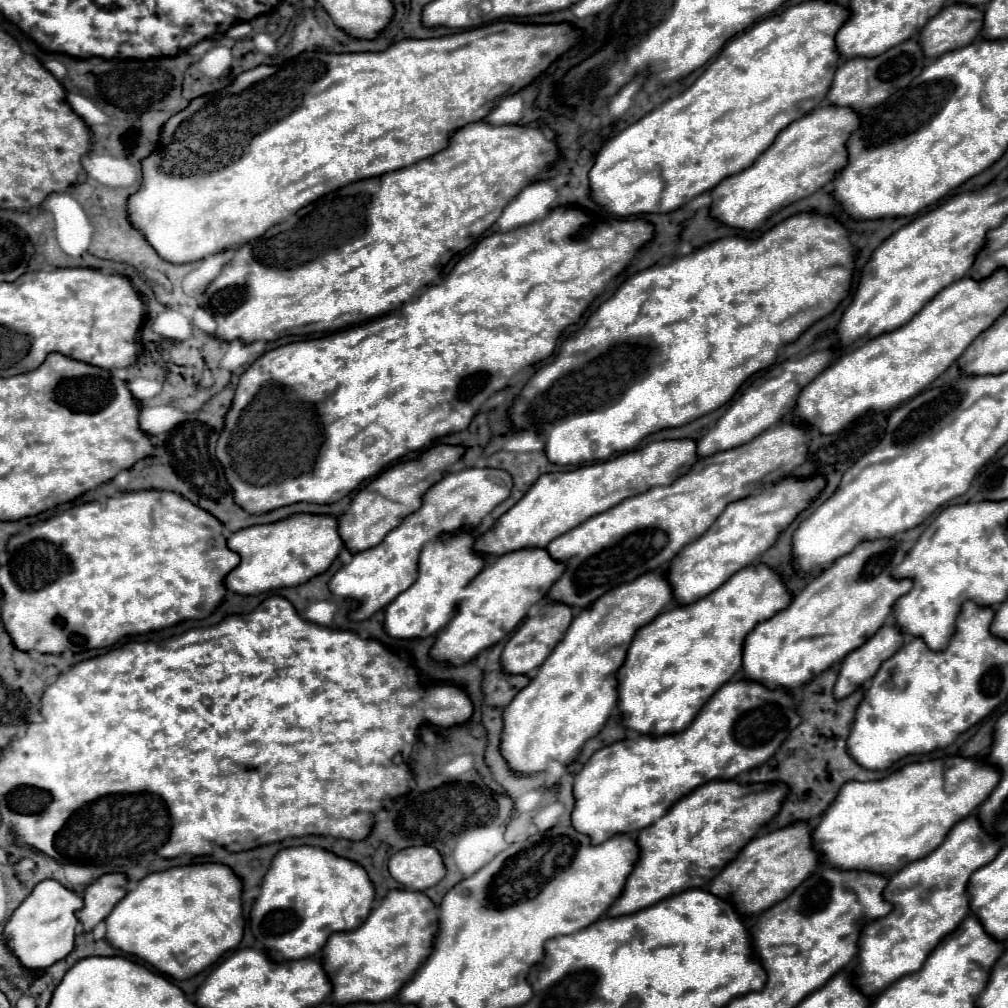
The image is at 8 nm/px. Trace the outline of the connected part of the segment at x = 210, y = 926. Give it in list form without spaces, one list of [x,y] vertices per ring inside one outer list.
[[[197,864],[197,866],[175,866],[163,872],[151,872],[139,880],[137,888],[111,910],[105,918],[107,934],[105,940],[125,952],[133,954],[151,964],[159,974],[173,980],[191,978],[205,968],[213,966],[225,952],[235,950],[243,938],[243,916],[241,916],[241,880],[229,866],[223,864]]]

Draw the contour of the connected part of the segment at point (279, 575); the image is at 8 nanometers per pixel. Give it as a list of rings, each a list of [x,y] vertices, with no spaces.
[[[295,514],[295,516],[289,516],[289,518],[273,522],[273,524],[243,528],[227,538],[227,546],[229,546],[229,550],[239,554],[241,562],[237,568],[233,568],[225,576],[225,588],[235,594],[241,594],[241,596],[257,596],[267,590],[305,584],[309,578],[325,572],[329,568],[329,564],[337,558],[337,554],[343,550],[341,542],[337,542],[337,530],[333,530],[333,518],[315,516],[315,514]]]

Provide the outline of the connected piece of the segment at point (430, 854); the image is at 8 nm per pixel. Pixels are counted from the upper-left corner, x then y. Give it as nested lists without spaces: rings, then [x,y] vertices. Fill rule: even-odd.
[[[411,846],[389,858],[389,874],[407,890],[427,890],[445,876],[439,852],[431,846]]]

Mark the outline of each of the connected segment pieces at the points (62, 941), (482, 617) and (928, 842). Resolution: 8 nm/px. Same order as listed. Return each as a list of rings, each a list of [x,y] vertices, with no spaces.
[[[57,880],[39,882],[5,924],[3,938],[7,950],[17,956],[21,966],[27,970],[45,970],[57,960],[63,960],[73,950],[75,926],[79,924],[75,912],[81,910],[81,906],[81,896],[77,896],[73,890],[67,890]]]
[[[517,550],[505,554],[505,558],[493,558],[471,580],[469,594],[457,602],[457,614],[435,636],[435,644],[429,650],[429,658],[447,662],[449,666],[463,666],[471,662],[479,652],[497,644],[511,634],[519,622],[527,616],[527,610],[537,604],[563,574],[565,564],[553,562],[547,550]]]
[[[945,756],[907,764],[883,780],[847,782],[811,832],[819,862],[835,870],[867,870],[889,878],[909,862],[925,858],[997,786],[997,774],[977,762],[981,758]]]

